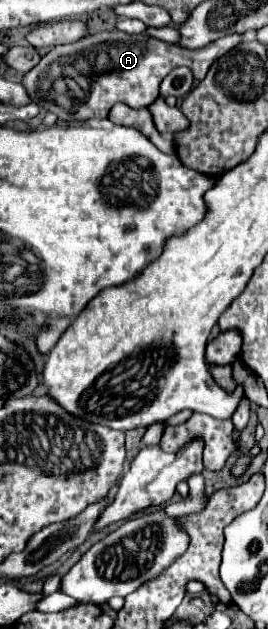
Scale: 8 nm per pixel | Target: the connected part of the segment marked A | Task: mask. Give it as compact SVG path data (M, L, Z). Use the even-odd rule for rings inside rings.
M121 30L85 34L77 42L55 46L41 62L25 74L23 86L31 100L47 112L55 112L59 120L77 122L95 116L107 118L113 104L123 102L131 108L145 108L159 96L161 80L171 68L187 66L195 80L203 80L209 66L225 52L233 50L243 36L223 36L203 48L189 50L179 44L167 44L147 34L127 34Z

